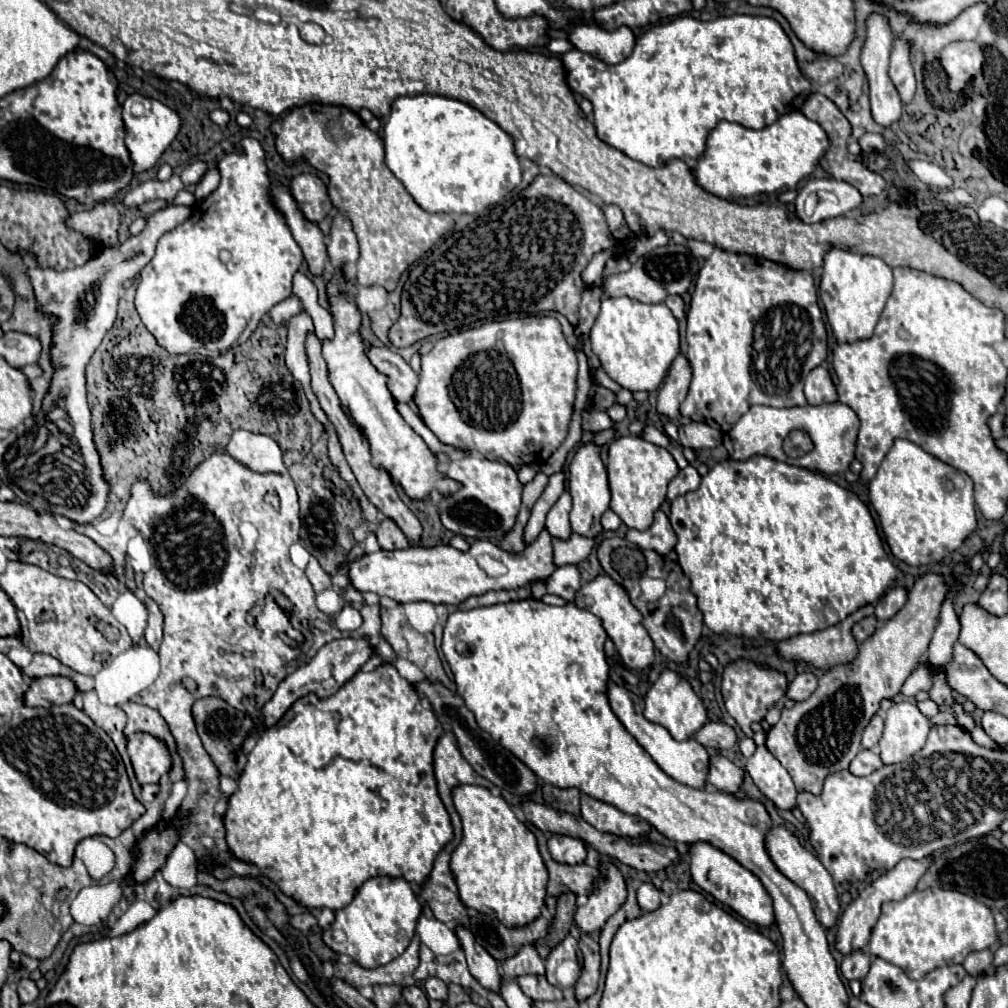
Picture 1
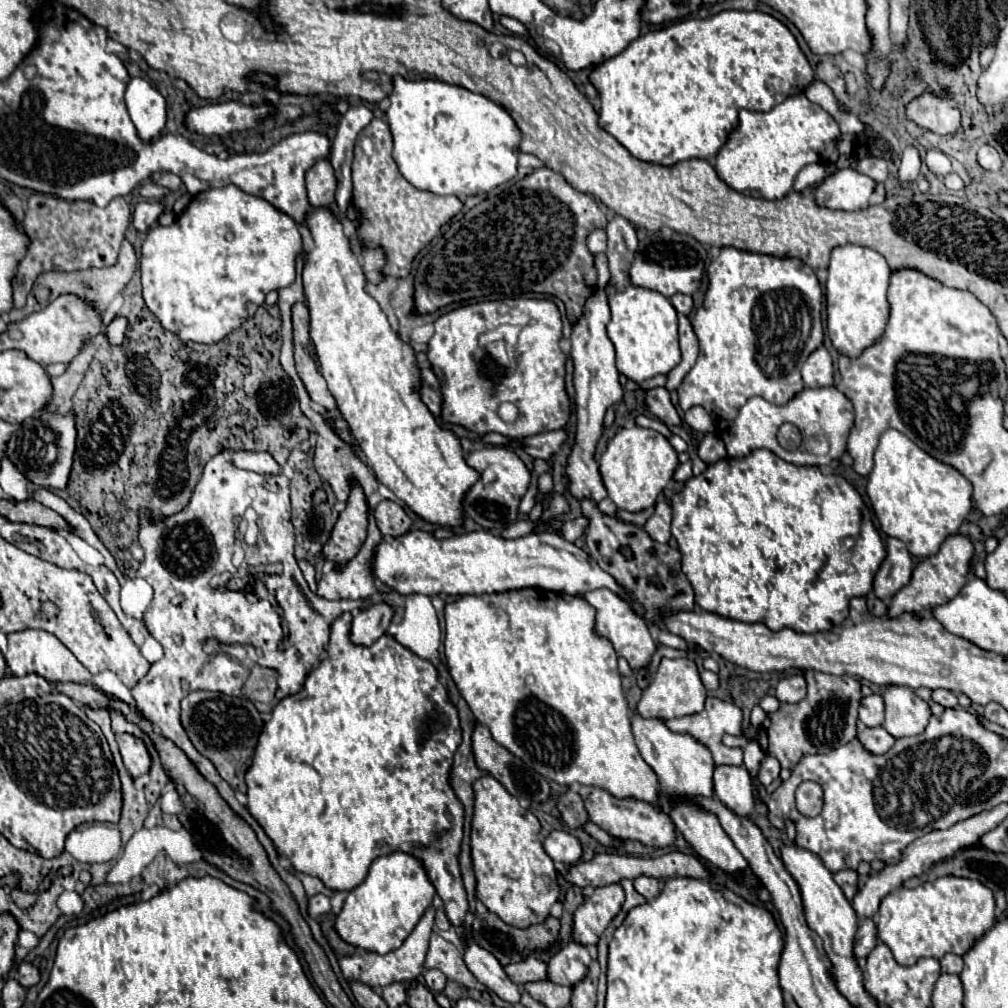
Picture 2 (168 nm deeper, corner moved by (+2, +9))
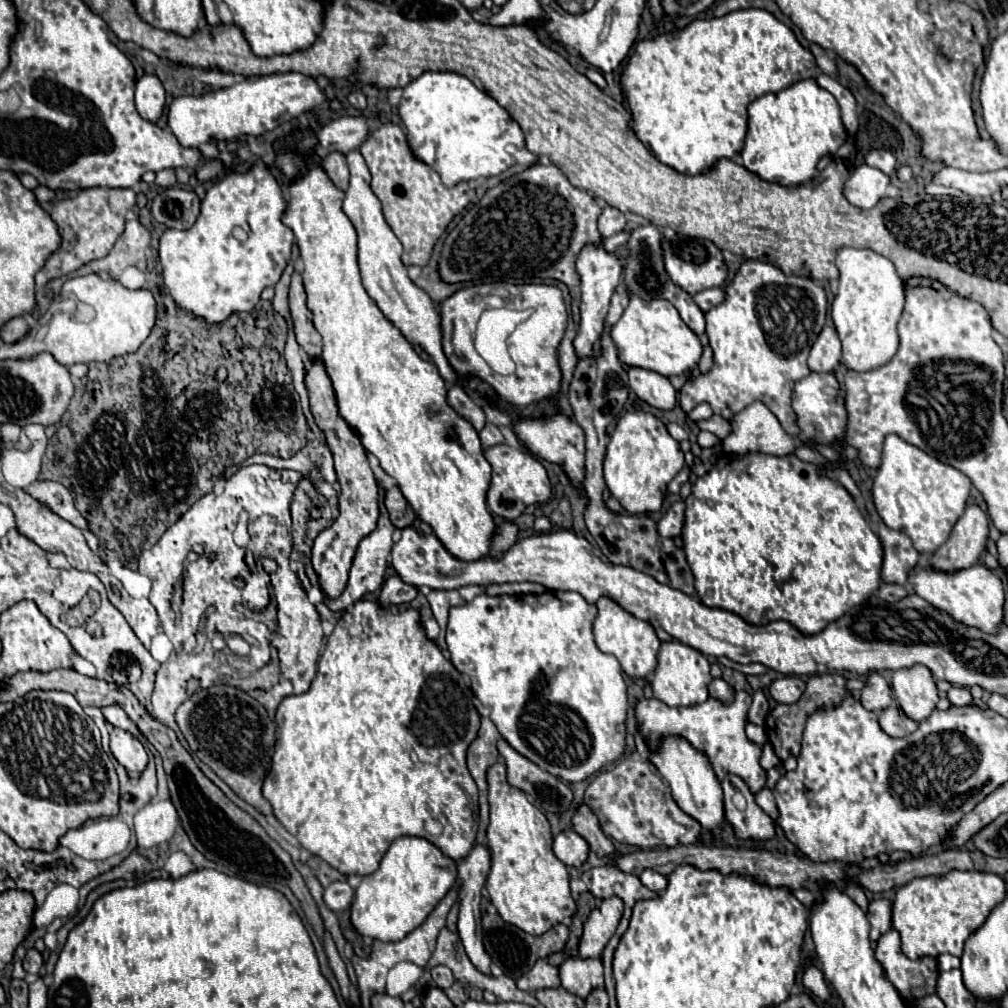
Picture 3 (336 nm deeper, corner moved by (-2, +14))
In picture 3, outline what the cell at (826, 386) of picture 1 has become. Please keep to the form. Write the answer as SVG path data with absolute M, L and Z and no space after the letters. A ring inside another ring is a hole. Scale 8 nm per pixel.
M824 327L810 349L808 367L812 371L830 373L840 363L840 339L834 327Z

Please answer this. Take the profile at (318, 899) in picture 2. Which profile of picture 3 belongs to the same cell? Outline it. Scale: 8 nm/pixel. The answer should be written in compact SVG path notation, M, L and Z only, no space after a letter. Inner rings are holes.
M334 881L324 889L324 901L332 911L344 911L354 899L354 889L346 881Z

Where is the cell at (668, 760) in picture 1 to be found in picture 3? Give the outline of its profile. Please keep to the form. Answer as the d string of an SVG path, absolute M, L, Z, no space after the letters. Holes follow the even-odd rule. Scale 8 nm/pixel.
M666 737L664 741L660 741L660 747L650 753L650 761L658 769L658 773L668 781L672 789L672 797L678 803L678 807L690 817L694 817L704 829L718 831L718 825L724 823L722 787L706 755L696 751L688 741L680 737Z

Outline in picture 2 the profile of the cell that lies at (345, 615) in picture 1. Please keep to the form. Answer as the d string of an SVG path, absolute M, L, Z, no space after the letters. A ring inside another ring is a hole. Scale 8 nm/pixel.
M344 612L342 616L338 616L332 622L328 658L322 660L320 666L306 678L306 682L304 682L304 686L302 686L302 690L298 694L286 696L272 710L272 718L264 726L260 738L258 738L258 746L254 750L252 766L246 772L246 786L248 786L248 792L246 792L248 804L246 804L246 808L254 816L254 820L264 828L268 838L274 842L274 846L278 850L278 856L286 856L296 872L320 878L328 890L336 890L336 892L354 890L366 878L370 864L380 856L388 856L388 854L400 852L400 850L406 852L406 854L416 856L422 862L432 886L436 888L436 894L442 898L446 916L448 916L450 924L456 928L456 932L460 936L460 942L462 942L462 934L466 934L466 926L468 926L466 924L468 902L466 902L466 892L464 892L464 886L462 886L462 878L460 878L458 858L456 856L458 856L460 840L462 840L464 810L462 810L462 804L458 802L458 798L452 792L450 782L448 782L452 756L454 756L454 750L458 748L458 742L462 740L462 732L460 732L460 724L458 724L458 712L450 704L446 686L438 680L438 672L436 672L432 662L418 658L414 652L410 652L402 644L398 644L392 636L382 636L380 640L376 640L368 648L366 646L354 646L350 642L350 638L348 638L350 624L352 624L352 614L350 612Z

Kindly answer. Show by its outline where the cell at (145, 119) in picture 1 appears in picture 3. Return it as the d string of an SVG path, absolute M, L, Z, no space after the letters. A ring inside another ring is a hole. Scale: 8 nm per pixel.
M156 75L140 77L136 83L136 109L138 109L138 113L144 119L156 123L158 117L162 115L164 103L166 103L166 93L164 93L160 79Z

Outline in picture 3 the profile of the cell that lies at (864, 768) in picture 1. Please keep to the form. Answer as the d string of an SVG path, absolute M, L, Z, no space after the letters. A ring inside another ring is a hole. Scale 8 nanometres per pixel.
M890 707L884 709L882 713L878 713L880 717L880 727L890 735L890 737L904 737L908 733L912 733L914 729L918 729L918 721L910 721L910 717L906 717L906 713L902 713L902 709L898 707Z

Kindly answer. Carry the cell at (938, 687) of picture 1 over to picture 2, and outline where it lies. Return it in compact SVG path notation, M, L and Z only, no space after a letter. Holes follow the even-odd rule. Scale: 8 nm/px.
M942 688L940 690L932 690L932 700L942 704L942 706L946 706L946 708L954 708L958 704L956 696L952 692L948 692L948 690L942 690Z

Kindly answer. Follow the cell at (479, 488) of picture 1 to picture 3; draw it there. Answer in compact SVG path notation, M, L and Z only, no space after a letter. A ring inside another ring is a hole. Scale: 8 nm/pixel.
M494 445L484 451L488 463L492 465L492 483L488 489L488 507L492 513L512 521L516 519L528 505L546 503L552 495L550 479L544 465L534 459L530 453L522 453L508 445Z

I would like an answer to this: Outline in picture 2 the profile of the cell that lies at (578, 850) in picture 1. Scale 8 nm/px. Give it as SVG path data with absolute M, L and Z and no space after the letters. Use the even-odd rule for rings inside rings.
M554 830L548 834L548 838L544 840L544 850L548 852L548 856L554 862L562 862L562 864L576 864L582 856L582 846L578 842L576 836L572 836L566 830Z

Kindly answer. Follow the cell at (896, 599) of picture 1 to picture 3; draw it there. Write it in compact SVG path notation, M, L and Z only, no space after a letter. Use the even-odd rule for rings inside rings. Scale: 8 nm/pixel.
M882 521L878 525L878 537L884 549L882 579L888 583L906 583L908 571L918 563L918 551L914 549L908 535L886 527Z

